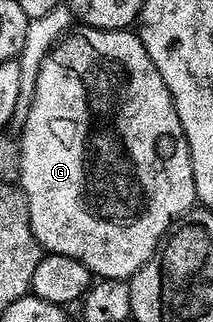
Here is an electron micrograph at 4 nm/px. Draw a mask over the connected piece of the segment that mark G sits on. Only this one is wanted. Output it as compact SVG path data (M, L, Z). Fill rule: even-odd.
M82 26L81 31L70 30L61 36L50 47L47 57L43 57L43 65L39 65L39 73L35 77L35 93L29 106L25 122L20 124L19 162L16 174L21 174L19 186L27 201L27 213L31 221L31 233L35 233L35 241L50 255L75 257L94 275L103 279L130 280L136 271L157 252L157 246L165 238L165 232L187 211L192 211L197 203L195 193L195 177L191 169L191 153L187 145L187 137L183 133L183 125L179 125L179 113L175 113L173 95L167 89L159 69L155 69L155 61L147 57L147 49L143 49L143 41L136 30L108 31Z

